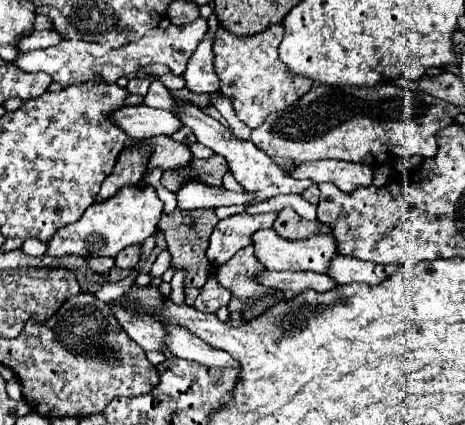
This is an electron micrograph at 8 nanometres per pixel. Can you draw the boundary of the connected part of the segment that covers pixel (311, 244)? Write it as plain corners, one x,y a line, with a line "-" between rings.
275,229
257,231
253,235
253,247
257,259
269,269
269,271
315,271
315,273
327,273
327,267
331,265
331,259
337,255
335,249
335,237
331,233
327,235
313,235
303,241
287,241
281,235
277,235

